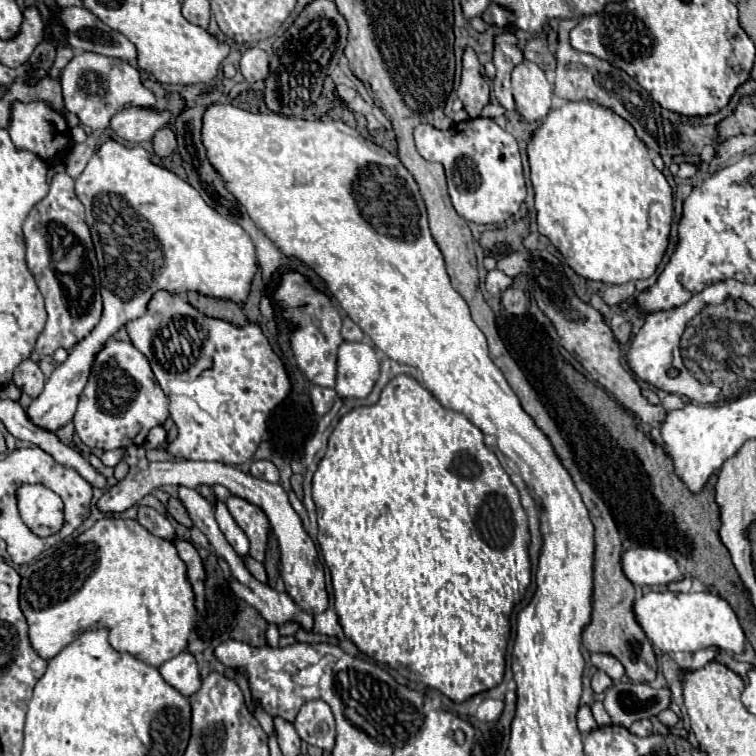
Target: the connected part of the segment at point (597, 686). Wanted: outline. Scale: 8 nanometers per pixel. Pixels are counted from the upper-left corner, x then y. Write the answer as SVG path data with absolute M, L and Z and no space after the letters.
M597 669L595 675L593 675L593 679L591 679L591 685L593 685L595 693L603 693L611 685L611 679L609 679L609 675L605 671Z

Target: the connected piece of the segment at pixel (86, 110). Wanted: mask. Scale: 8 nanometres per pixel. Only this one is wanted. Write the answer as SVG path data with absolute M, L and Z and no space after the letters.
M77 53L61 73L65 107L79 115L81 125L91 127L91 139L99 139L103 129L107 129L109 119L119 111L119 107L143 107L155 109L155 95L141 85L139 71L121 59L107 59L105 55Z

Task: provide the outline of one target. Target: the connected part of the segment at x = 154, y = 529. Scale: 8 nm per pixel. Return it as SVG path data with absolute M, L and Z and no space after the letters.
M139 505L137 509L137 521L155 537L161 537L161 539L167 539L167 541L175 541L177 539L177 533L173 529L173 525L169 523L169 519L161 513L157 513L153 507L143 507Z

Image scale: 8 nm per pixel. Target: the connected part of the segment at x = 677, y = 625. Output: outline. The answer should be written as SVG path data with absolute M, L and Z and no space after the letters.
M651 591L635 599L633 611L635 611L637 623L643 627L653 647L663 653L677 653L677 651L695 653L707 647L715 647L719 653L733 653L733 655L745 653L747 639L745 639L745 633L741 631L737 613L731 609L731 605L723 597L717 597L709 591L703 591L703 593Z

